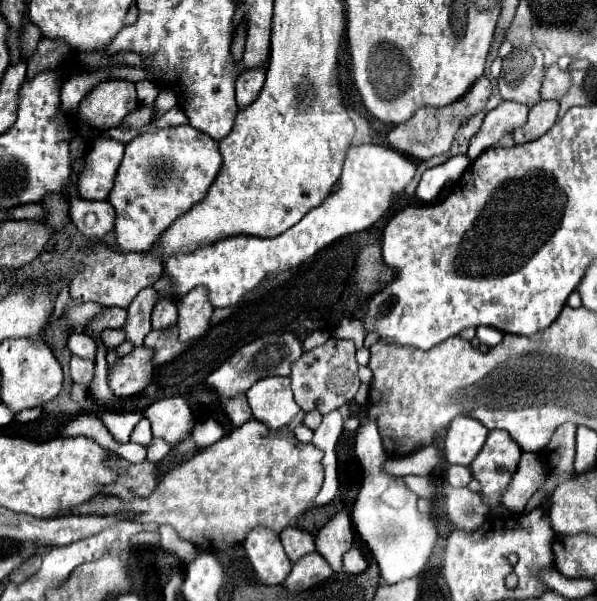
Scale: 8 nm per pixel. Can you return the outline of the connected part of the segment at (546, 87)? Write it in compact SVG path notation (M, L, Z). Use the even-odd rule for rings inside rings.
M552 64L544 72L544 80L542 80L540 94L542 94L544 100L560 100L568 92L570 84L572 84L570 72L560 70L558 64Z

